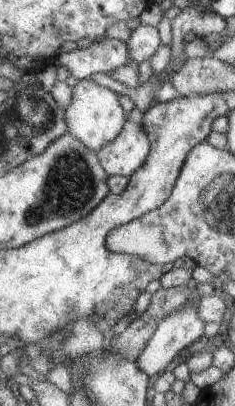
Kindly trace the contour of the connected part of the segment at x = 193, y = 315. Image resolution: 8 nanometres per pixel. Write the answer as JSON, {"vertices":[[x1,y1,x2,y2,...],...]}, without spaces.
{"vertices":[[194,298,184,310,178,310,160,322,136,360,138,368,148,378,164,372,182,350,204,336,206,322,200,318,200,304,201,298]]}

